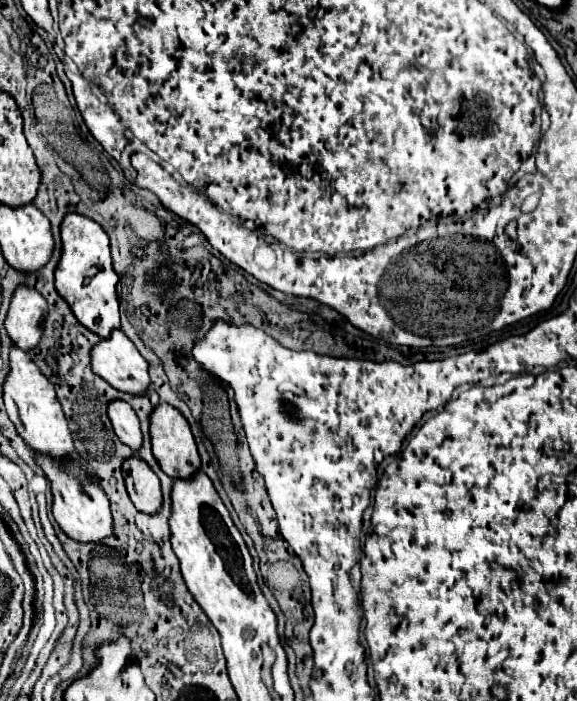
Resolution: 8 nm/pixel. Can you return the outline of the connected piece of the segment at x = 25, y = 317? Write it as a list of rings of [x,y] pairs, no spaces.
[[[26,285],[16,287],[16,291],[12,293],[4,327],[18,347],[30,351],[34,345],[38,345],[46,311],[46,299],[36,289]]]

